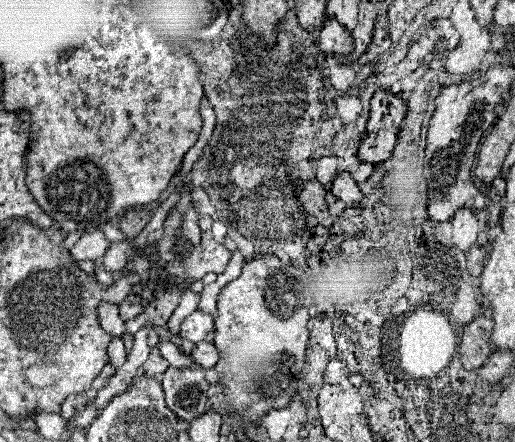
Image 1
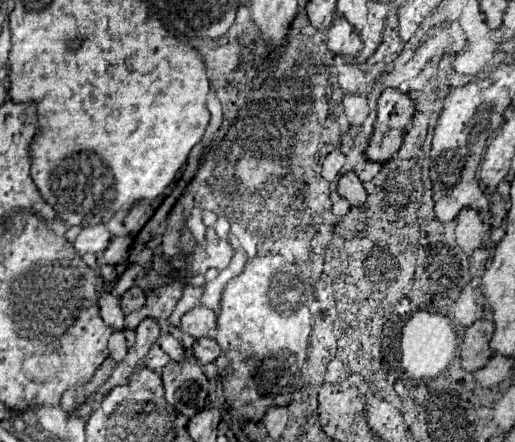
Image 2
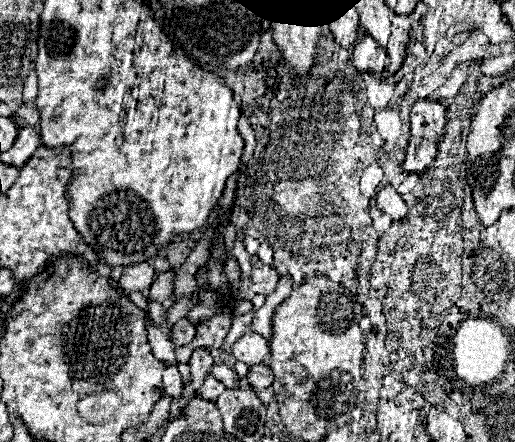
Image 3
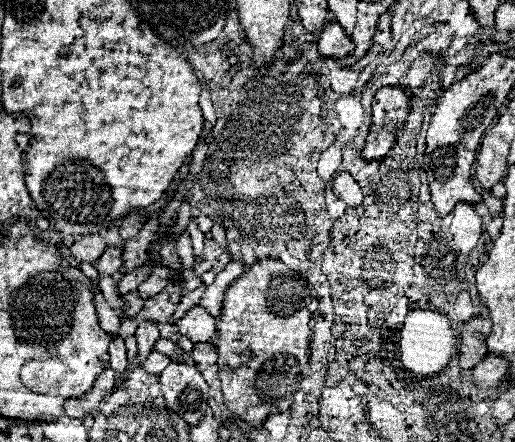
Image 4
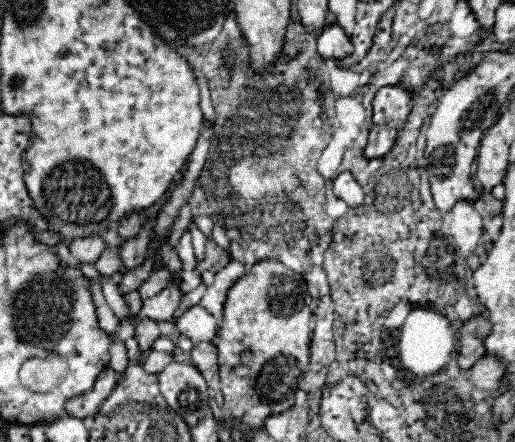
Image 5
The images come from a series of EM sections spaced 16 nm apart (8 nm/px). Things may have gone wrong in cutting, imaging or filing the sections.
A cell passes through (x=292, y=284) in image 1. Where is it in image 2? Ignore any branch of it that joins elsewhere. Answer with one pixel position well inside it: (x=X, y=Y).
(x=269, y=306)

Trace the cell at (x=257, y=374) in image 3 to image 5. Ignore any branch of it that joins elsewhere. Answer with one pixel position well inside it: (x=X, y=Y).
(x=205, y=356)

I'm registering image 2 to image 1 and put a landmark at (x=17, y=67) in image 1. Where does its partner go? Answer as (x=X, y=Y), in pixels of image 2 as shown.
(x=25, y=58)

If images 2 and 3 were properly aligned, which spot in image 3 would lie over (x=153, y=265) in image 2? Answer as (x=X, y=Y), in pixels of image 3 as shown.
(x=200, y=297)

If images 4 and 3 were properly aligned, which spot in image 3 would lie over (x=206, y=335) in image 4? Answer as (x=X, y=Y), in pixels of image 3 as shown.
(x=260, y=357)

